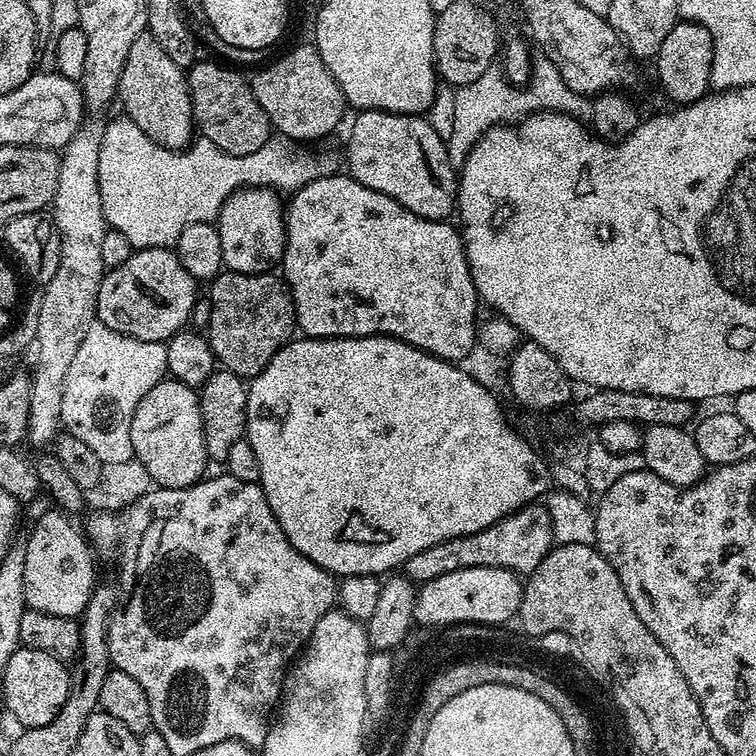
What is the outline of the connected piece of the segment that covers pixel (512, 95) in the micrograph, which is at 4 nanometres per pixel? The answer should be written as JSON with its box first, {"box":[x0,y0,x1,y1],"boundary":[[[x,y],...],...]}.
{"box":[446,66,534,169],"boundary":[[[496,66],[488,68],[482,77],[474,82],[459,85],[455,89],[452,106],[452,128],[446,138],[447,157],[452,168],[460,169],[465,164],[469,150],[481,139],[489,129],[505,124],[514,124],[534,113],[524,104],[524,96],[528,96],[528,87],[510,84],[503,71]]]}

